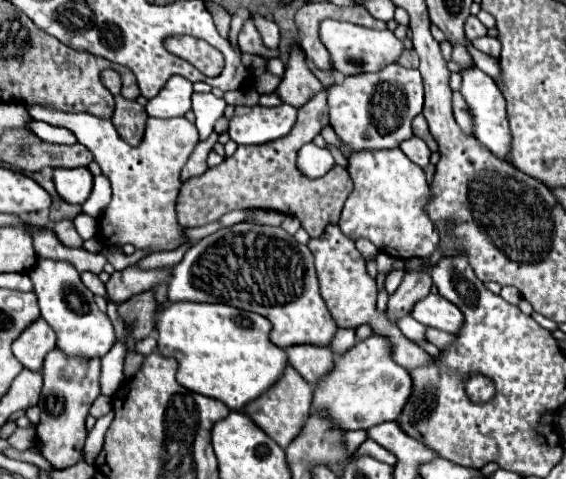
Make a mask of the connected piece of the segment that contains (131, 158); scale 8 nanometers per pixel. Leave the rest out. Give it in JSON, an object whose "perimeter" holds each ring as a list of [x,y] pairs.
{"perimeter":[[[26,105],[26,109],[30,111],[30,115],[36,121],[46,121],[50,125],[56,127],[66,127],[70,129],[78,143],[82,143],[84,147],[90,149],[90,153],[94,155],[94,161],[100,166],[102,173],[110,179],[112,183],[112,201],[106,207],[106,211],[100,217],[100,241],[102,245],[126,245],[132,243],[136,249],[146,249],[152,247],[154,251],[168,251],[178,247],[180,243],[184,243],[186,239],[182,237],[182,229],[176,221],[176,211],[174,211],[174,203],[176,203],[176,195],[180,189],[180,169],[186,165],[188,157],[192,155],[194,147],[198,145],[200,137],[198,137],[198,129],[194,123],[190,123],[186,117],[178,117],[178,119],[148,119],[146,123],[146,135],[142,139],[142,143],[138,147],[130,147],[126,141],[122,141],[112,125],[110,119],[100,119],[88,113],[62,113],[58,109],[52,107],[40,107],[40,105]]]}

